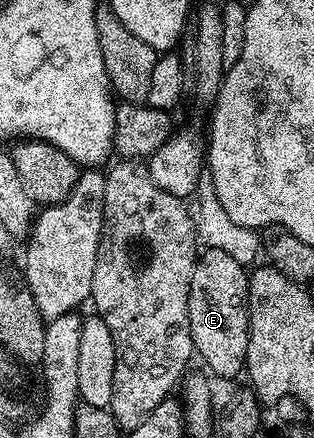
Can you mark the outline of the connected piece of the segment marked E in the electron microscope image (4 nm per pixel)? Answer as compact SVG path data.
M205 248L197 257L197 265L191 274L191 290L189 291L189 329L193 339L194 353L210 368L214 377L222 376L229 380L232 376L242 375L247 354L247 338L249 337L249 272L246 265L235 262L228 254L218 248Z

